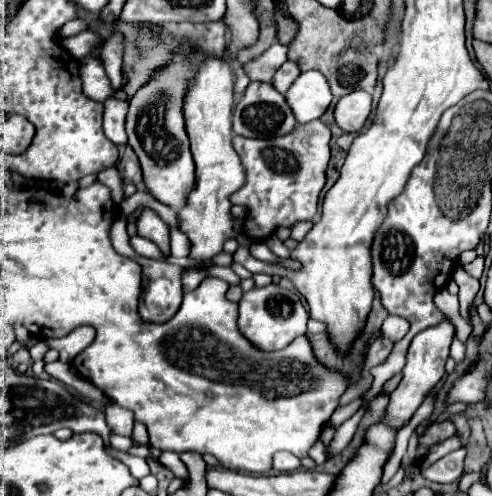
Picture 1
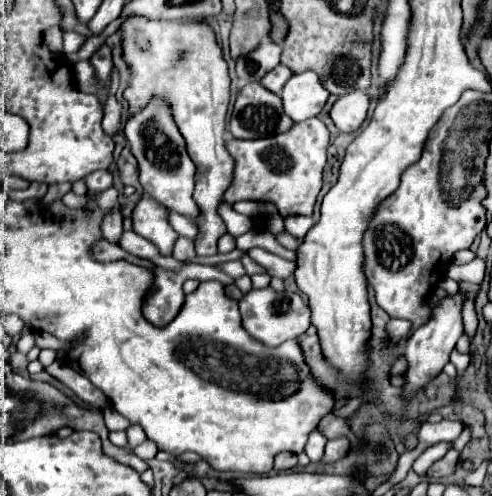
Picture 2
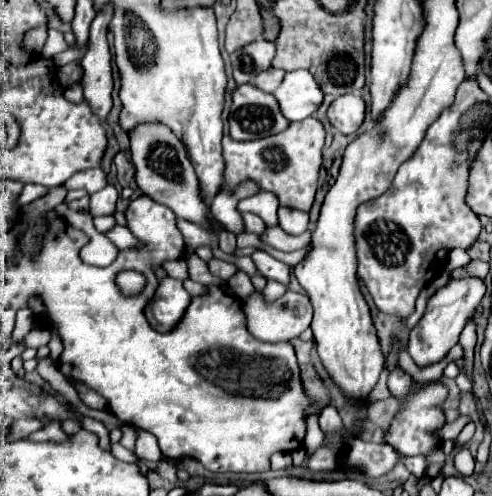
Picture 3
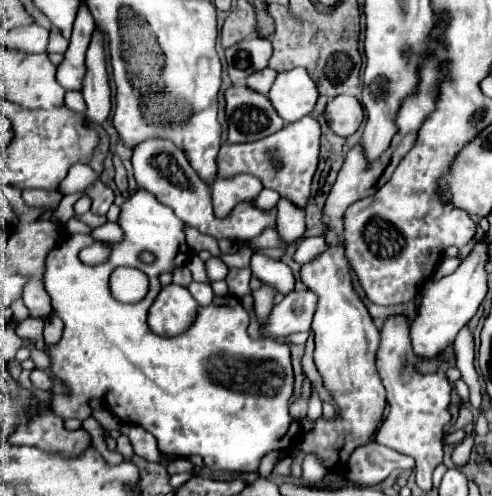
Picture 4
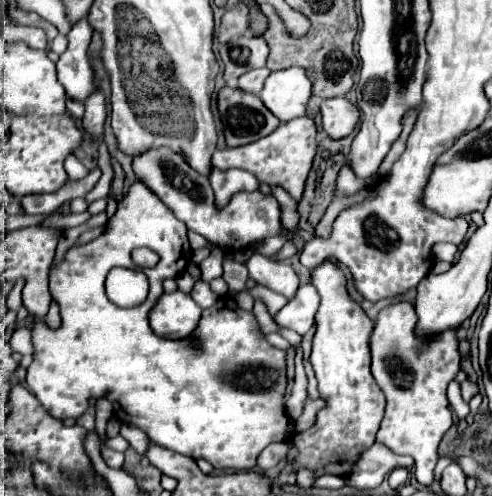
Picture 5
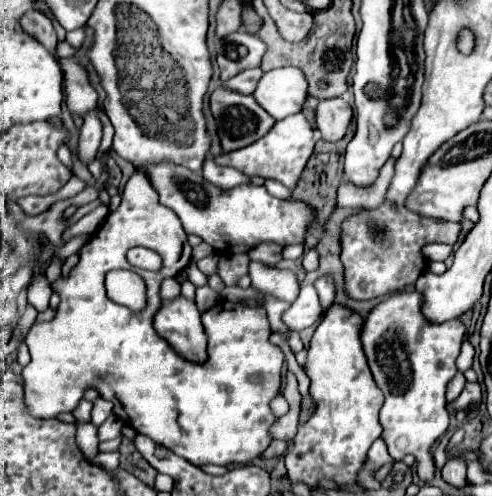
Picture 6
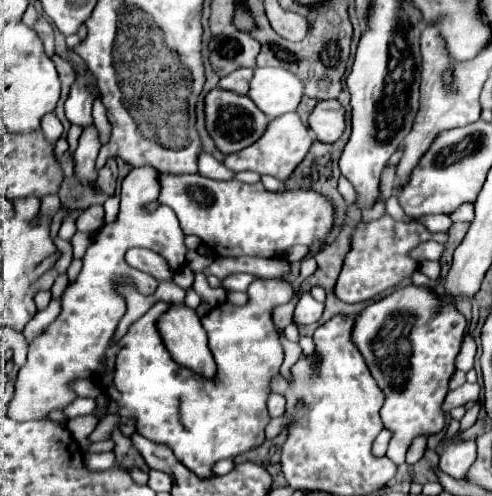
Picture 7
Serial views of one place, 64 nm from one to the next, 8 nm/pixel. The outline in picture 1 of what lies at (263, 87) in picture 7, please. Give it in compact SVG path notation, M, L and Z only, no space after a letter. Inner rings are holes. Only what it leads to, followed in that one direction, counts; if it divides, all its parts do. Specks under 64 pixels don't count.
M302 72L296 82L286 92L286 100L298 120L298 124L306 124L318 120L332 102L332 92L328 80L316 72Z

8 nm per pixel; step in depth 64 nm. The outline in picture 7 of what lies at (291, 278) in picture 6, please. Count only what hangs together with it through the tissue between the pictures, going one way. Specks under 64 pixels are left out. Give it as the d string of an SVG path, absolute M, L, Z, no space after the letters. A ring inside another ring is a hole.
M152 166L132 168L132 172L122 182L122 202L118 218L112 224L106 224L94 242L88 246L84 258L82 258L82 270L76 276L74 282L68 284L68 288L62 294L62 310L60 316L30 342L32 354L28 350L28 362L20 368L16 378L16 394L8 408L8 414L12 420L38 420L48 418L52 410L64 410L74 398L74 390L70 384L78 378L94 378L104 394L118 404L118 416L134 418L136 420L136 432L144 438L168 444L172 452L182 460L184 466L188 466L192 472L196 472L202 478L212 476L212 466L218 460L240 456L244 452L250 452L252 448L258 448L264 444L264 428L270 422L270 414L266 410L266 400L270 396L270 380L280 372L284 350L280 344L280 334L274 328L272 322L272 308L278 304L286 304L294 296L294 286L286 278L260 278L250 284L248 296L250 302L246 306L236 306L230 302L224 302L208 316L204 316L204 330L208 334L208 348L216 362L216 376L204 378L180 364L176 364L166 350L164 342L160 340L160 334L156 330L156 318L170 308L168 302L158 300L142 318L138 318L134 324L130 324L128 332L120 340L112 340L118 328L118 322L122 320L126 312L124 300L116 294L114 285L119 278L128 277L134 280L134 286L142 294L154 294L159 285L158 282L170 280L172 270L178 270L186 264L186 244L184 244L184 232L178 224L176 214L168 206L158 206L154 212L146 210L146 204L152 200L158 200L160 194L160 182L158 182L158 170Z

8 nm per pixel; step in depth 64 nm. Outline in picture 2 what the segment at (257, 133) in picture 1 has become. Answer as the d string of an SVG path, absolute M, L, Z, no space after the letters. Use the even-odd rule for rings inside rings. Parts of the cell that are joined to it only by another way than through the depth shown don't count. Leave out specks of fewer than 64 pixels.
M260 82L246 84L234 104L230 132L234 138L268 138L292 128L278 94L264 90Z

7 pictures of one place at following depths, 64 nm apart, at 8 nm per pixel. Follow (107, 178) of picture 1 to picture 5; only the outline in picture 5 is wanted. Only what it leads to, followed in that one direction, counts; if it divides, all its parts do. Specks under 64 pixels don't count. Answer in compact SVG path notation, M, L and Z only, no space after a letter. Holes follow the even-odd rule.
M68 156L66 158L66 162L64 162L64 166L66 166L66 174L68 174L68 182L76 182L76 180L82 180L82 178L86 178L88 176L88 168L76 158L76 156Z

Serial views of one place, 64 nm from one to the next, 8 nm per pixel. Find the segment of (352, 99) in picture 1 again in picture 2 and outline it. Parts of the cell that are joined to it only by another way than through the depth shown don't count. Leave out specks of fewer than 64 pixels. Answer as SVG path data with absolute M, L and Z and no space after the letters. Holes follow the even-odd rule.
M352 92L340 96L330 110L330 118L342 132L356 132L366 120L370 98L364 92Z

